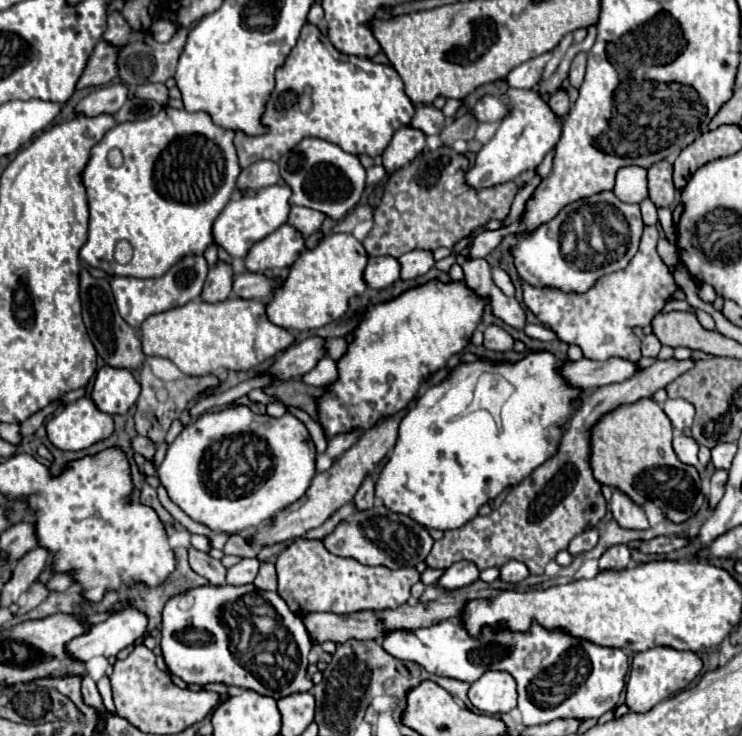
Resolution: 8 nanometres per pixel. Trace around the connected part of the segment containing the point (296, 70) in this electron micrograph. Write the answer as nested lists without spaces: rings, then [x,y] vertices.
[[[305,23],[297,45],[289,53],[289,59],[277,69],[277,85],[271,99],[267,101],[267,109],[263,115],[263,123],[269,127],[269,133],[257,137],[247,137],[241,131],[235,133],[239,167],[249,167],[251,163],[261,159],[277,163],[281,155],[289,153],[305,137],[325,139],[329,143],[339,145],[351,155],[367,153],[369,157],[377,157],[385,151],[397,129],[411,125],[413,111],[415,107],[411,99],[403,93],[403,81],[393,67],[337,51],[333,43],[329,43],[329,37],[321,35],[321,31],[313,23]]]

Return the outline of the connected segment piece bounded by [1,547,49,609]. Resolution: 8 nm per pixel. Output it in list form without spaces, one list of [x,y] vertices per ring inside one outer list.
[[[35,547],[33,551],[25,553],[17,561],[17,565],[13,567],[13,575],[9,577],[9,583],[1,587],[1,609],[9,607],[11,603],[17,603],[19,595],[25,593],[33,585],[37,575],[43,571],[47,557],[49,553],[45,549]]]

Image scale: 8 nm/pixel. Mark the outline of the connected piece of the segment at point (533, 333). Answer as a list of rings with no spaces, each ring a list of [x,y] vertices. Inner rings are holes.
[[[527,325],[527,327],[525,327],[525,333],[527,333],[529,337],[539,339],[539,341],[551,341],[551,339],[557,337],[555,331],[551,331],[551,329],[545,327],[545,325]]]

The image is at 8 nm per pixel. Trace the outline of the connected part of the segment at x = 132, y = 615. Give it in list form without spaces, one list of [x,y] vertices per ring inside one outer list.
[[[123,609],[121,613],[111,615],[99,625],[91,625],[85,635],[77,635],[69,643],[69,655],[87,663],[89,659],[103,655],[105,659],[115,657],[127,645],[133,645],[145,635],[147,617],[139,609]]]

